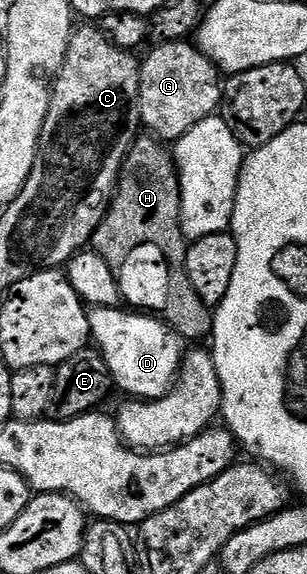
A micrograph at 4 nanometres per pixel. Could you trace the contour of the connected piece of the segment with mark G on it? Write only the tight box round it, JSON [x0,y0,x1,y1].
[138,40,224,144]

